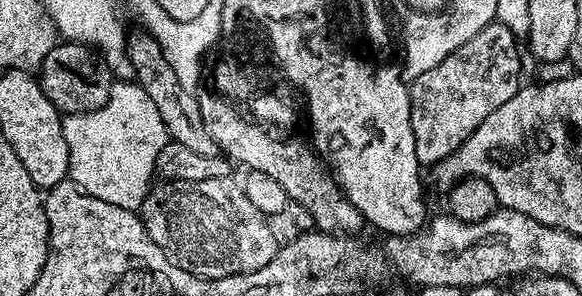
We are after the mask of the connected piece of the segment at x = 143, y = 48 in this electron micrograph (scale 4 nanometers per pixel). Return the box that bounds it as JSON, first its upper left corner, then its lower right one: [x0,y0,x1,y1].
[127,31,220,157]

